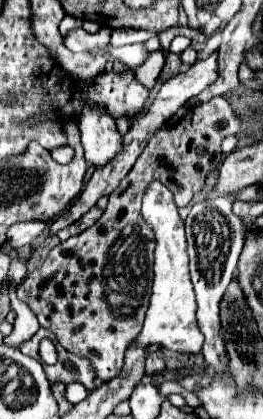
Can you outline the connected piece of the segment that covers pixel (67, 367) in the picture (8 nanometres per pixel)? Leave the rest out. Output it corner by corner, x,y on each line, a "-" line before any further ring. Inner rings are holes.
58,350
58,362
48,366
44,364
44,372
48,376
50,382
64,382
64,384
70,384
70,382
82,382
88,390
94,390
94,368
92,364
86,360
86,358
80,358
80,356
74,356
66,350

